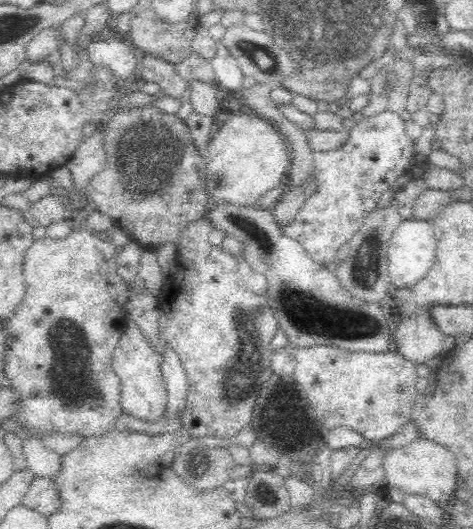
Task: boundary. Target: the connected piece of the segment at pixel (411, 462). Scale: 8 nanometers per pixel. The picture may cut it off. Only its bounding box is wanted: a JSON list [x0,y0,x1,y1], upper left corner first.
[382,437,457,506]

